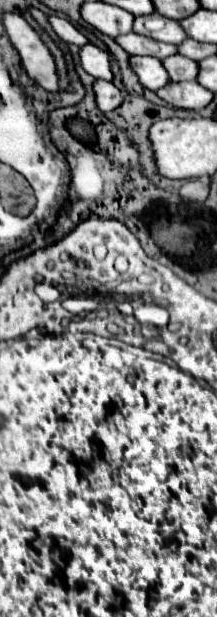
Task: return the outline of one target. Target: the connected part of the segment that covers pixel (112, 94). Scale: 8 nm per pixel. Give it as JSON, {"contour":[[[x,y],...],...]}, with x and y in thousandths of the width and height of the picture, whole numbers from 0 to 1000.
{"contour":[[[438,131],[429,147],[438,147],[438,167],[475,183],[521,180],[567,164],[558,147],[512,131]]]}

